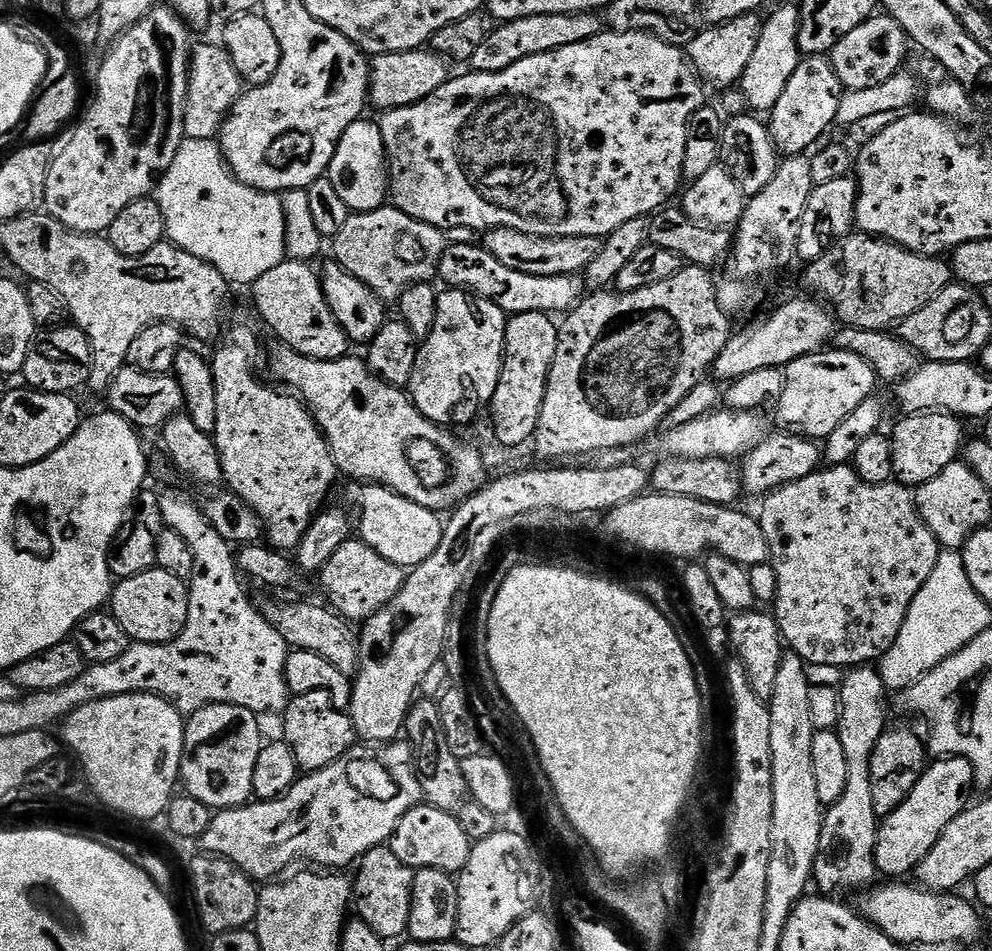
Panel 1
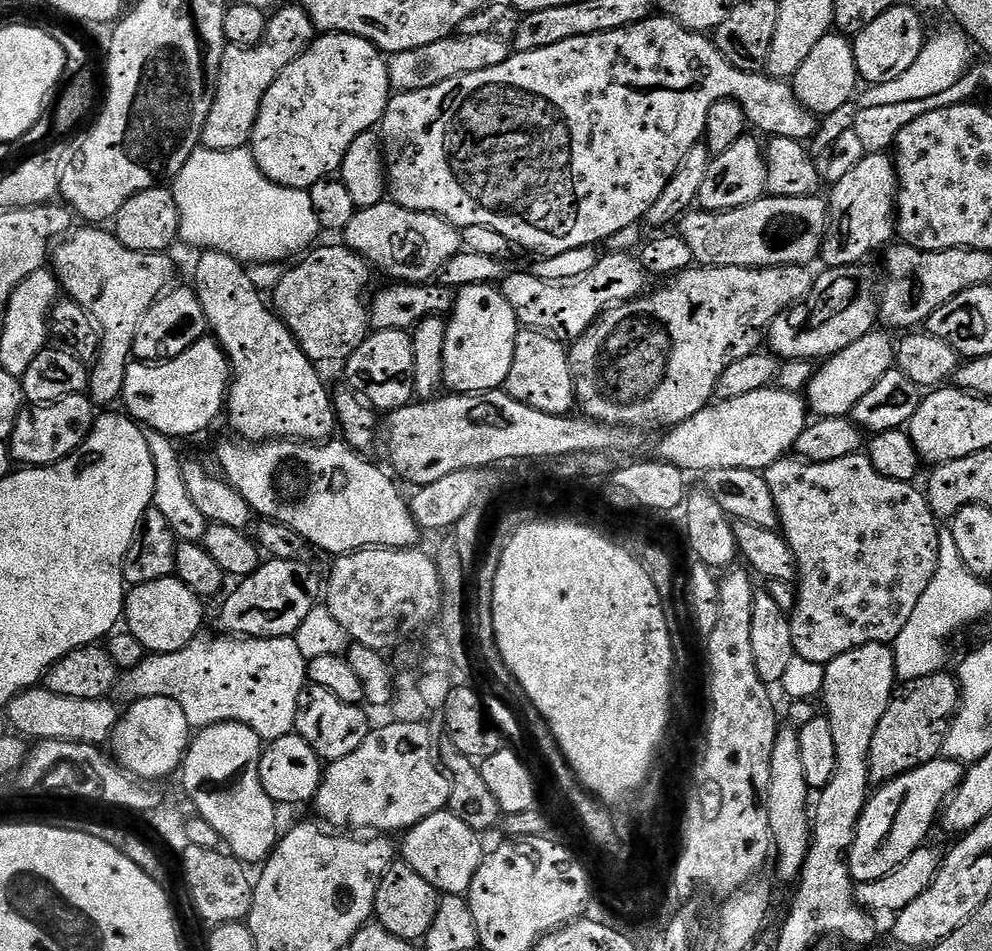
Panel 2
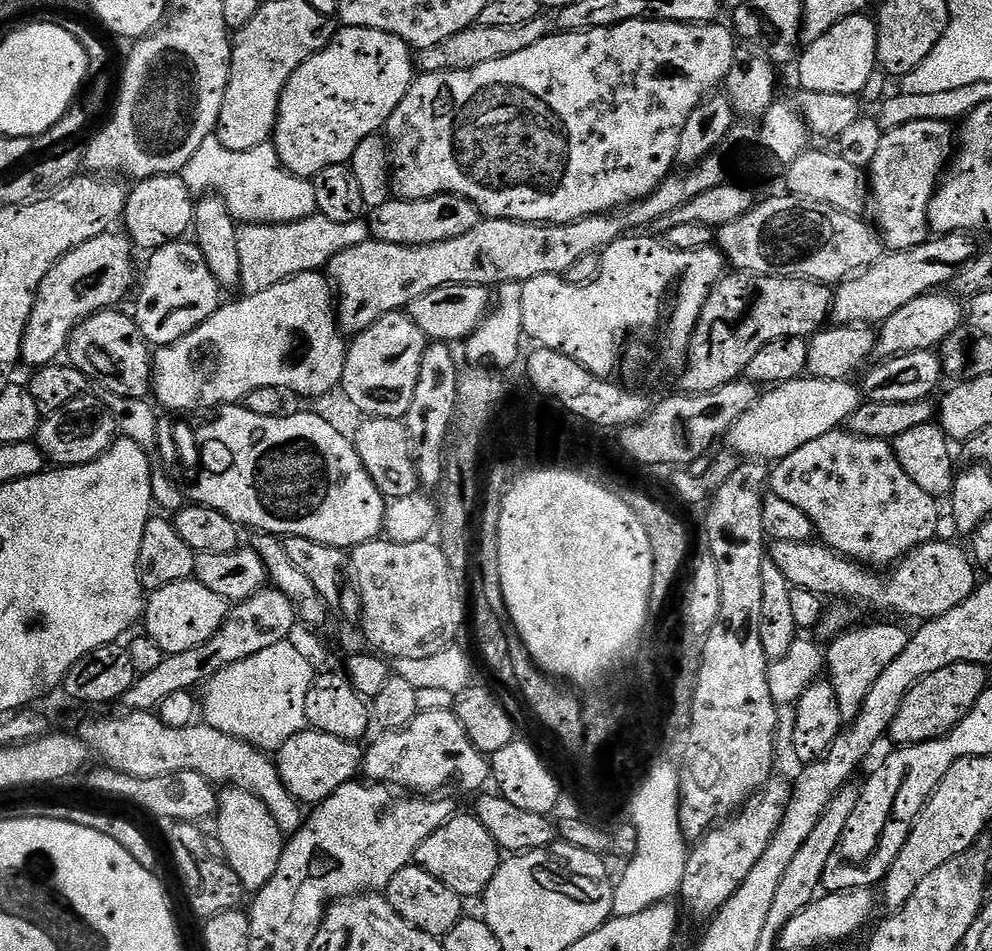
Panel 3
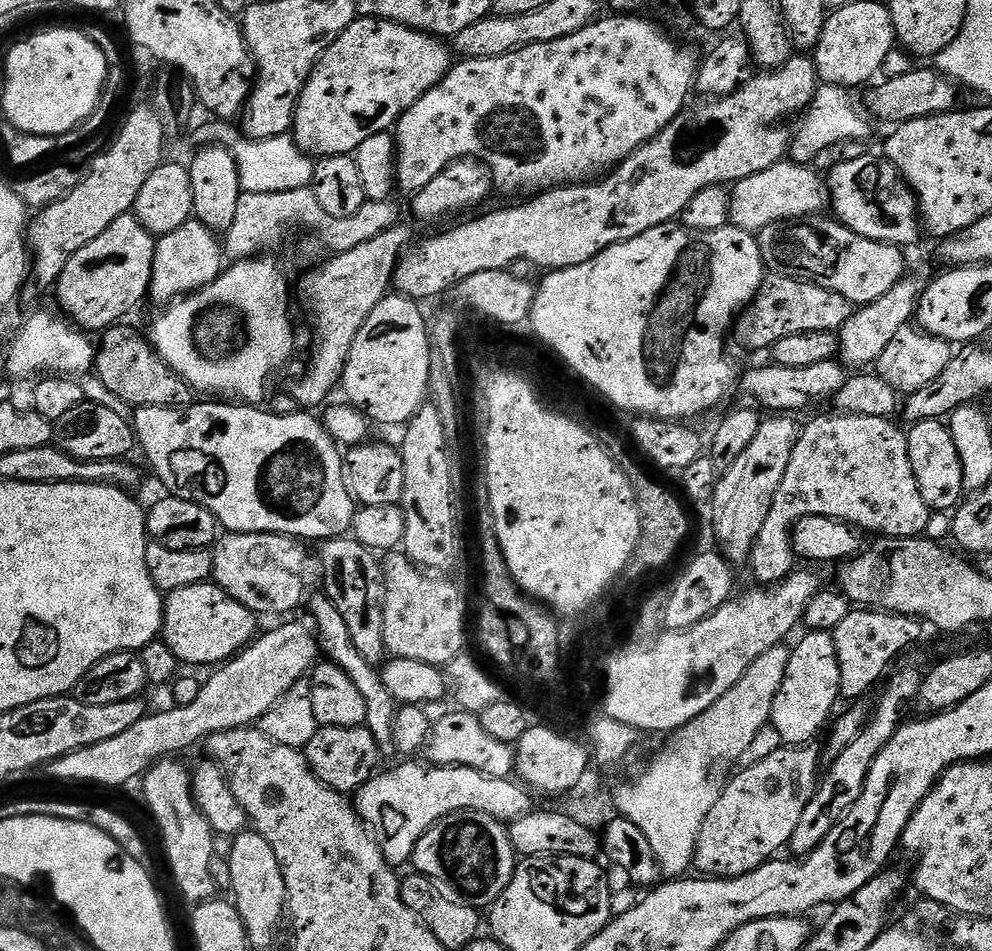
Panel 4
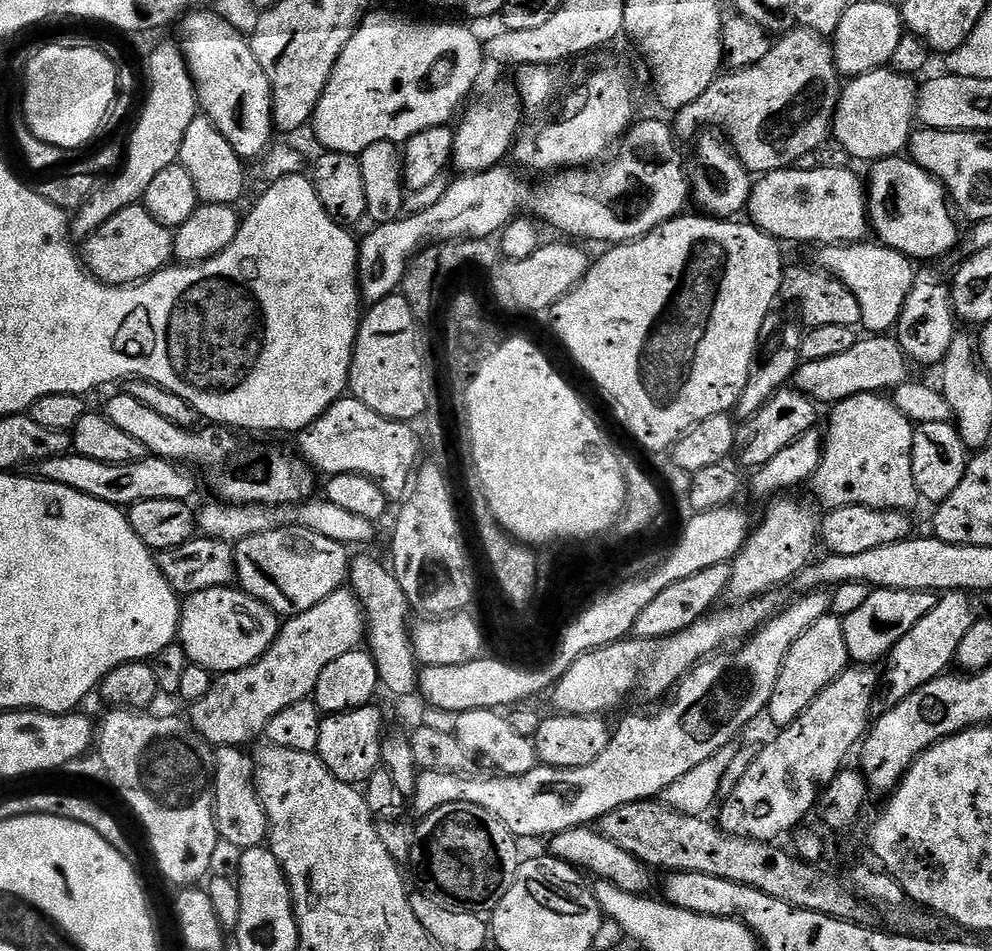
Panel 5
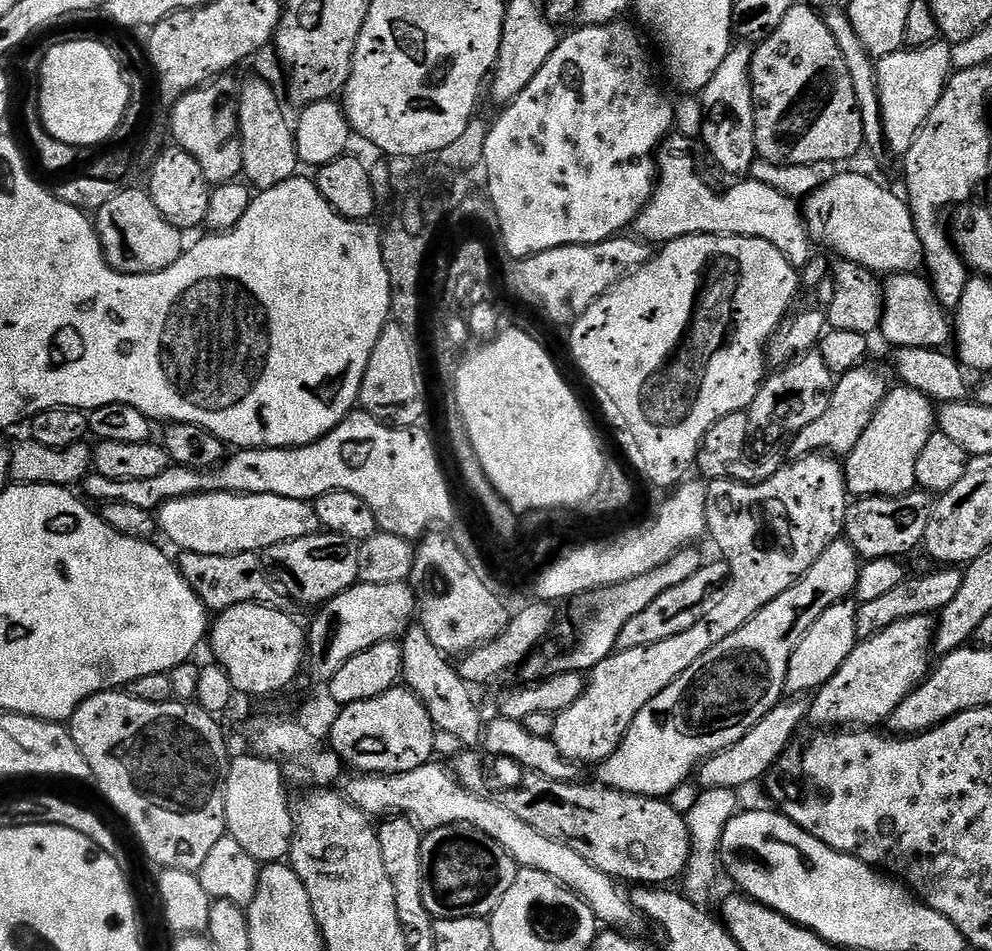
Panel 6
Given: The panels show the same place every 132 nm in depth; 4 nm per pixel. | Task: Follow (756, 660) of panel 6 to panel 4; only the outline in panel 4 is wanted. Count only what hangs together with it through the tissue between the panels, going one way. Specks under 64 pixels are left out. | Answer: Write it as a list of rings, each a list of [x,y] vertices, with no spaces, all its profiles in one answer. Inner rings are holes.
[[[424,762],[400,763],[404,764],[393,772],[381,771],[354,793],[354,807],[360,821],[371,832],[386,862],[393,866],[407,865],[422,834],[457,814],[481,812],[495,820],[511,822],[533,811],[533,793],[515,779],[490,778],[462,766],[441,768]]]

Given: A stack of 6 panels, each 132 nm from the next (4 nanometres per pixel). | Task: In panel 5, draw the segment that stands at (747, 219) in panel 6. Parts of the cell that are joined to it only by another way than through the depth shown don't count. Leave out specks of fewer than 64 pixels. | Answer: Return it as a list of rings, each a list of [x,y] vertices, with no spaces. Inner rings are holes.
[[[624,156],[622,166],[613,159],[603,167],[566,168],[549,175],[545,184],[531,184],[519,176],[521,173],[515,167],[509,166],[491,168],[473,176],[457,175],[436,206],[389,224],[377,224],[359,241],[361,297],[374,305],[393,295],[403,285],[409,264],[421,249],[431,245],[428,244],[431,240],[443,242],[495,236],[525,214],[537,221],[545,220],[576,242],[601,240],[604,246],[615,246],[640,240],[658,226],[685,215],[687,208],[684,207],[690,204],[690,179],[683,166],[674,163],[644,159],[628,164],[628,156]]]

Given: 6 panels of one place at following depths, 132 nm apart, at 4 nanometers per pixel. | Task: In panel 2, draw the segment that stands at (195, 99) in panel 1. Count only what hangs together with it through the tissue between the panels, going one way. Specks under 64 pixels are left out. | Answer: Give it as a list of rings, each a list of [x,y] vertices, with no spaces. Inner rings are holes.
[[[292,2],[285,8],[277,7],[269,15],[266,34],[255,48],[228,44],[224,49],[220,82],[216,86],[210,118],[206,118],[203,147],[210,150],[248,148],[252,143],[252,131],[256,125],[258,110],[262,106],[262,98],[266,98],[266,90],[274,86],[278,74],[282,74],[282,70],[286,70],[286,66],[294,62],[294,58],[301,56],[317,35],[318,30],[308,17],[308,11],[300,7],[299,3]]]

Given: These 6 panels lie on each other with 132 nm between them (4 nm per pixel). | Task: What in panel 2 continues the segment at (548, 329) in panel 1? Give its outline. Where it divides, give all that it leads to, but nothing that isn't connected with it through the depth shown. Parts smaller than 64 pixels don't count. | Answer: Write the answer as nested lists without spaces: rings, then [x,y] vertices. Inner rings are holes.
[[[521,327],[514,342],[514,362],[506,378],[503,391],[510,394],[522,406],[542,410],[542,414],[566,416],[577,407],[576,378],[570,370],[569,349],[565,341],[553,333],[540,332],[537,328]]]

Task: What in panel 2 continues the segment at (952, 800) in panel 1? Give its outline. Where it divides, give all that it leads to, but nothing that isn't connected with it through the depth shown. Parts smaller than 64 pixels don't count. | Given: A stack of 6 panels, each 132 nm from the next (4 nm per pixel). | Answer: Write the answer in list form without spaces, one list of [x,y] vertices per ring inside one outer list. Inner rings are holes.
[[[937,758],[894,778],[889,784],[879,785],[869,795],[848,851],[848,869],[857,885],[886,878],[886,874],[902,866],[914,850],[925,847],[927,840],[924,839],[931,834],[935,824],[937,827],[944,805],[964,781],[965,771],[965,765],[959,760]]]

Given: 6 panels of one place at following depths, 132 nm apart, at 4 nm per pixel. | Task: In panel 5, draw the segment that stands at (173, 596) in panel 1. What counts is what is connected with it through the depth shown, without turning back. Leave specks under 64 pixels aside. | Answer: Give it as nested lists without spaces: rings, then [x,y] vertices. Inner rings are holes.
[[[236,586],[204,590],[198,594],[187,597],[180,609],[180,630],[178,643],[184,647],[189,661],[202,666],[207,672],[223,674],[237,672],[258,662],[270,650],[280,632],[281,617],[272,612],[260,600],[255,600],[249,592]]]

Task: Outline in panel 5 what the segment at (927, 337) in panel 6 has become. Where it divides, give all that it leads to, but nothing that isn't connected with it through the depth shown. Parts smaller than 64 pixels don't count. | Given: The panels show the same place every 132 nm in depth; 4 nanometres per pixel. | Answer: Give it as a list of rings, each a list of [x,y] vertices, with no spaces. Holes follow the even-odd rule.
[[[857,242],[855,244],[842,244],[839,246],[824,246],[819,249],[820,264],[827,275],[840,280],[854,294],[854,298],[858,298],[858,306],[862,310],[863,327],[868,327],[867,330],[872,334],[888,334],[895,329],[900,323],[900,315],[904,310],[912,283],[916,277],[917,269],[914,267],[913,261],[907,256],[902,255],[898,250],[886,248],[879,242]]]

